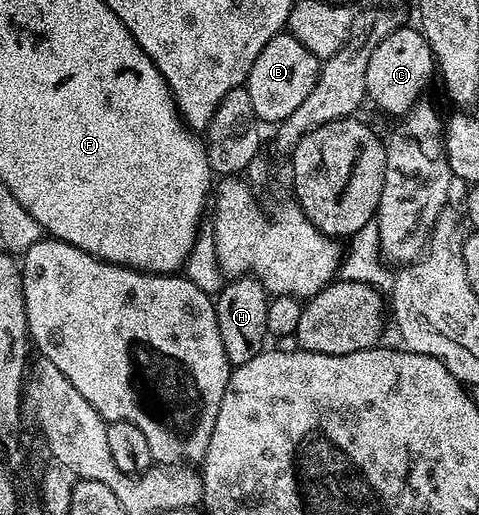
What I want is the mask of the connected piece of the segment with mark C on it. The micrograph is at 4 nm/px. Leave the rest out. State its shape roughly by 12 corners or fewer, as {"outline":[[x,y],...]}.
{"outline":[[401,25],[370,53],[367,98],[400,117],[434,79],[426,37]]}

